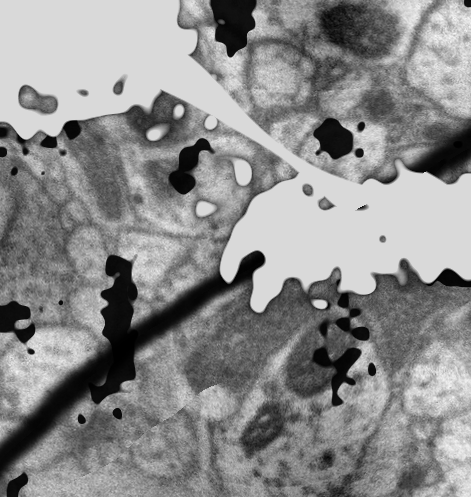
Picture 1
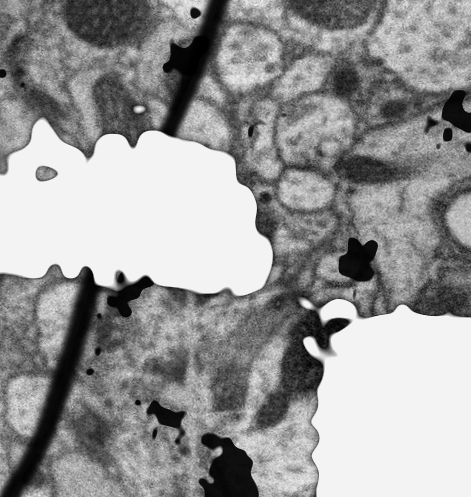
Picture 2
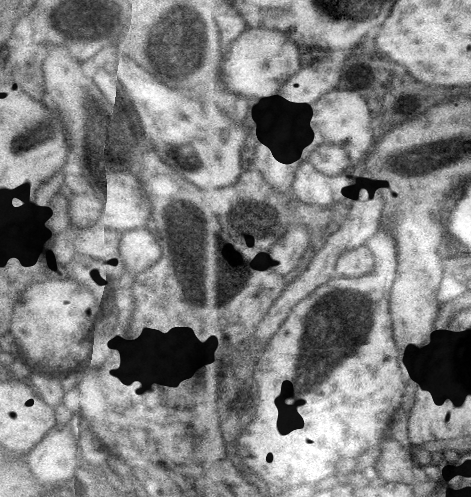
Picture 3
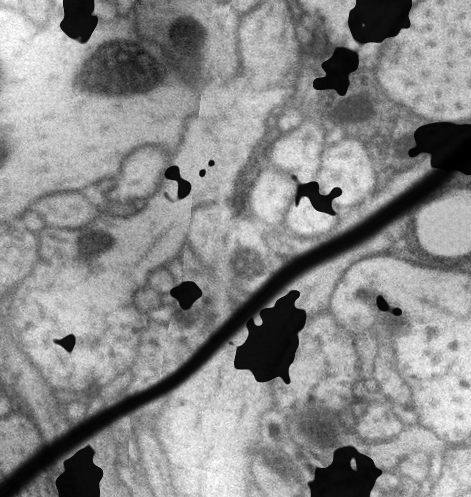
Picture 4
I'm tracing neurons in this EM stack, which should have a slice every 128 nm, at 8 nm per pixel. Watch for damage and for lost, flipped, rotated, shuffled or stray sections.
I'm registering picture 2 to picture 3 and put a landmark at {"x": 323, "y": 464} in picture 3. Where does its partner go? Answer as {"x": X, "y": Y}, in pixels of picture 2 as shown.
{"x": 312, "y": 475}

